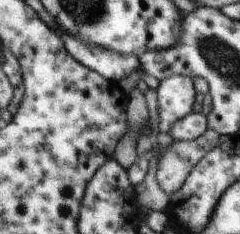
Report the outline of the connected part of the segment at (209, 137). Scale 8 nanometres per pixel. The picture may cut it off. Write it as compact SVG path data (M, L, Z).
M208 129L197 139L175 141L162 152L156 167L160 188L168 195L178 192L190 171L218 144L220 137L216 131Z

